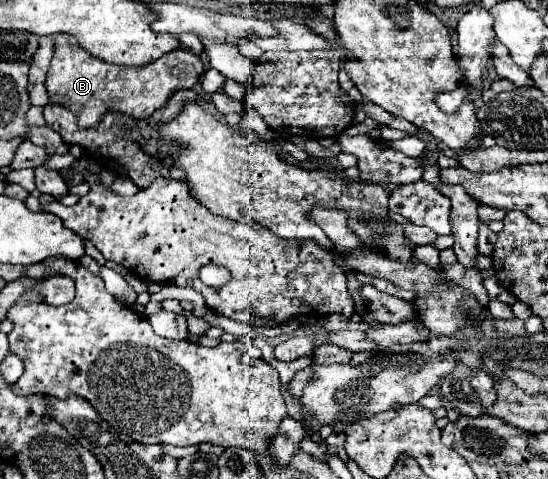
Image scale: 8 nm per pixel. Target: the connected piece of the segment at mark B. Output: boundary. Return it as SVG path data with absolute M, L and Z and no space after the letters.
M56 35L46 89L50 99L76 113L80 127L92 127L102 121L106 111L118 111L134 119L148 119L154 111L166 105L176 89L192 89L198 83L200 73L204 73L200 57L186 49L166 53L146 67L124 67L92 57L70 35Z

